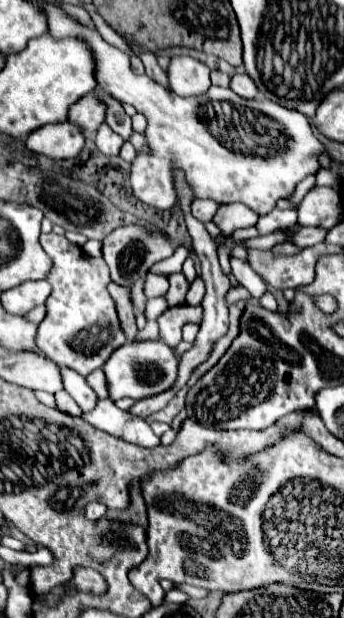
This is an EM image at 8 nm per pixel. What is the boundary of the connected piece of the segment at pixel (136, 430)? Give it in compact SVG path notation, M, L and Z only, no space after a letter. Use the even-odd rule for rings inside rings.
M110 399L98 401L96 407L88 413L82 413L80 419L88 421L90 425L94 425L114 437L136 443L140 447L158 447L160 445L160 437L156 437L152 433L150 425L144 419L132 417L128 411L118 409Z

